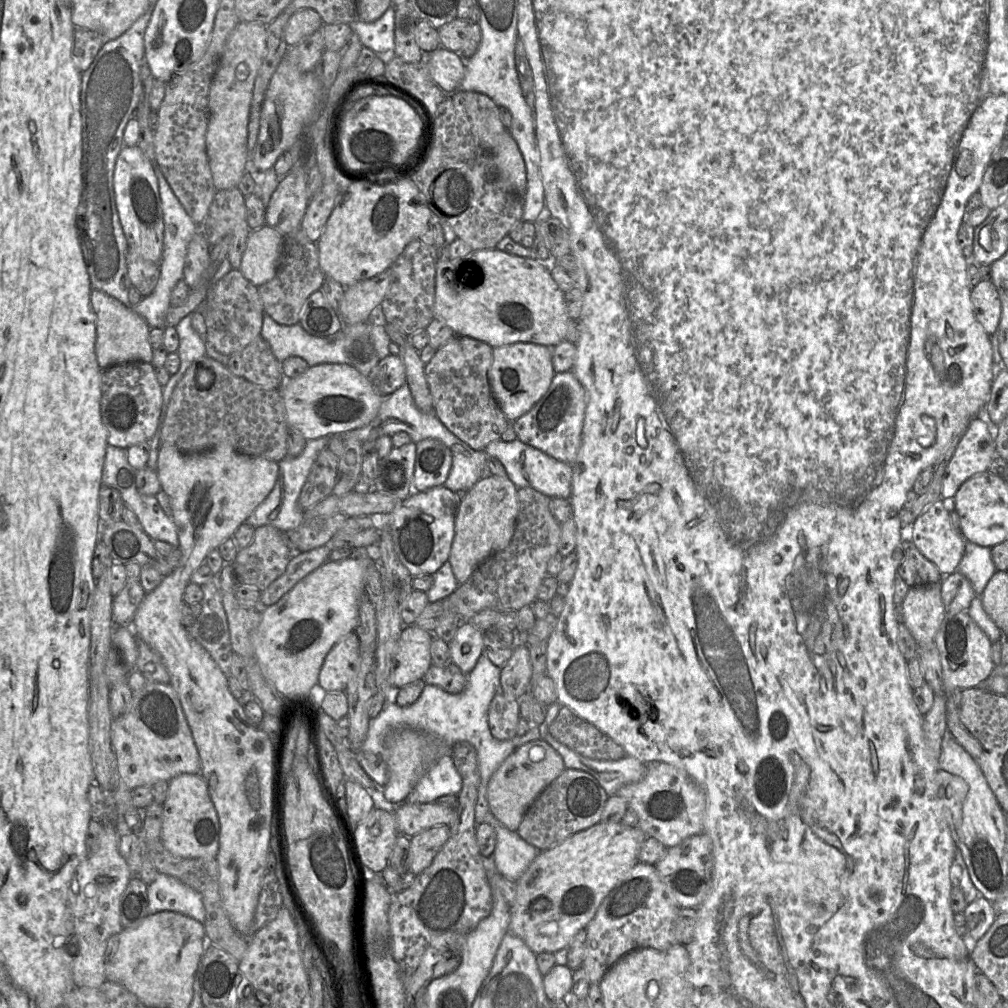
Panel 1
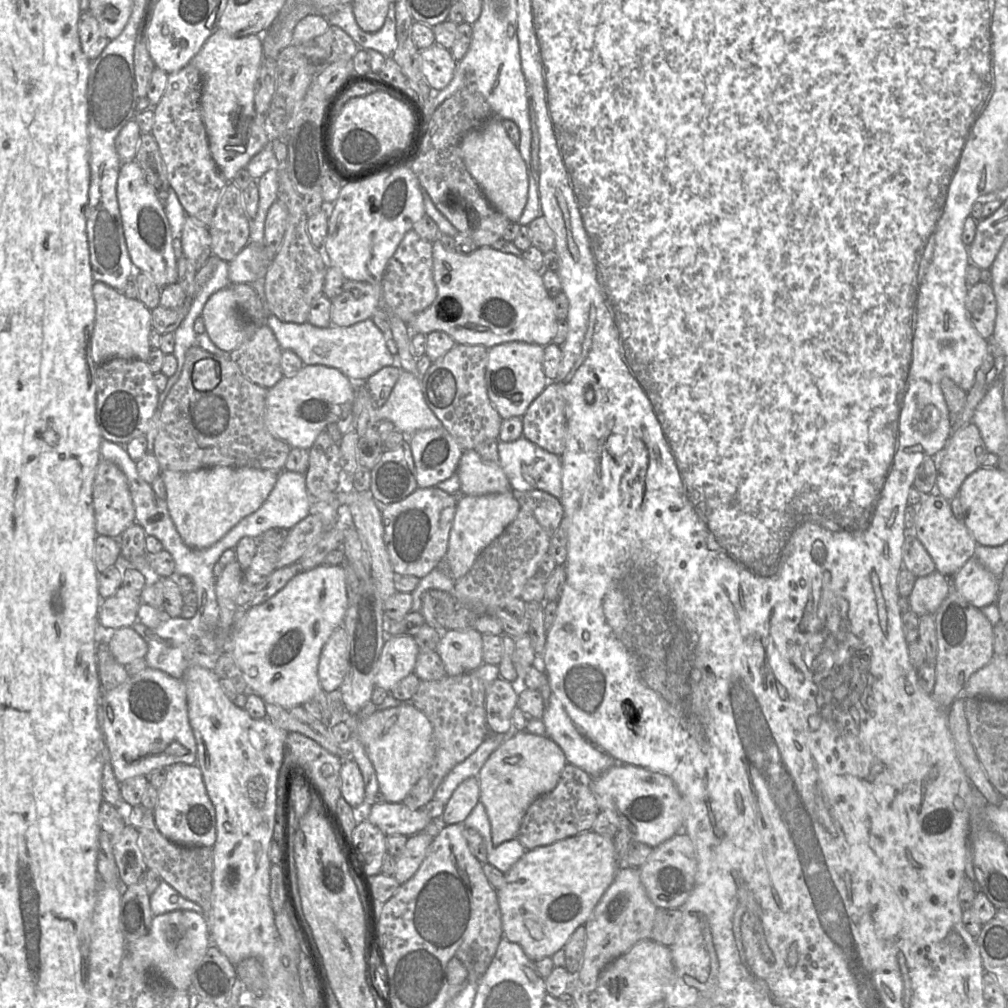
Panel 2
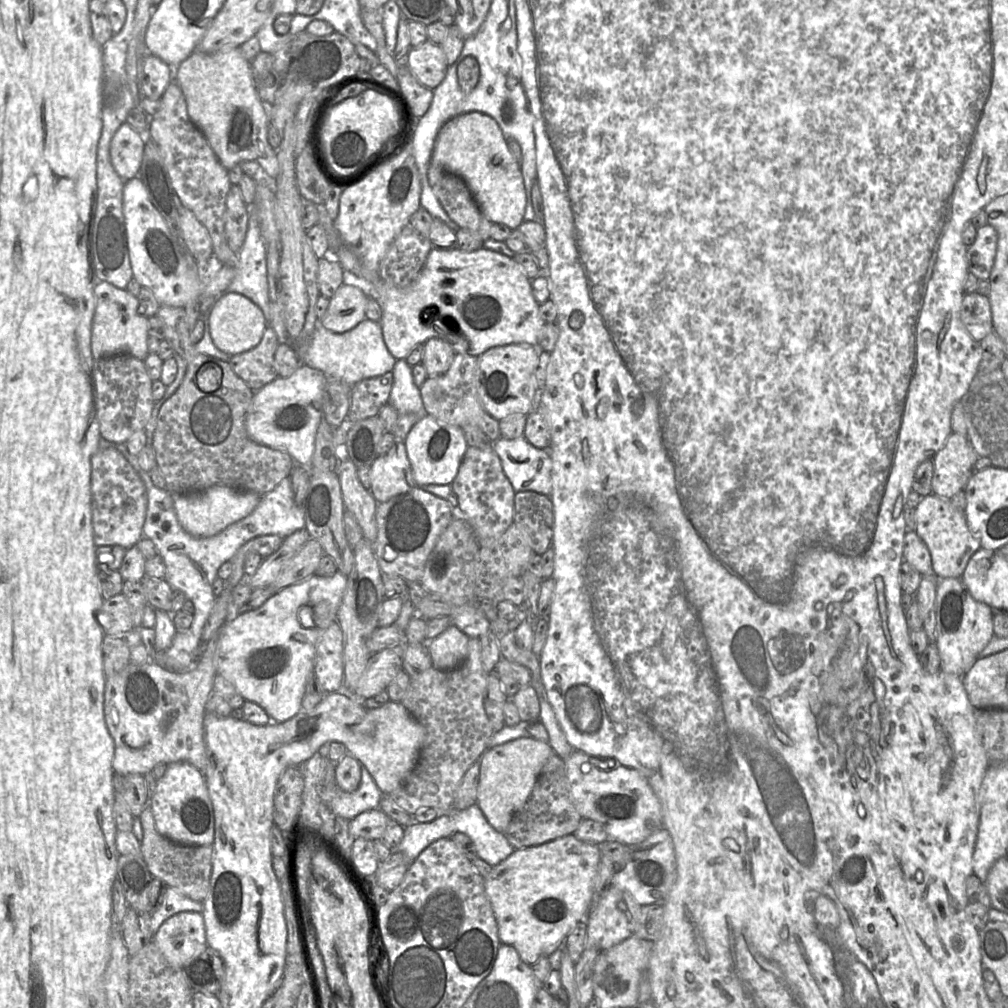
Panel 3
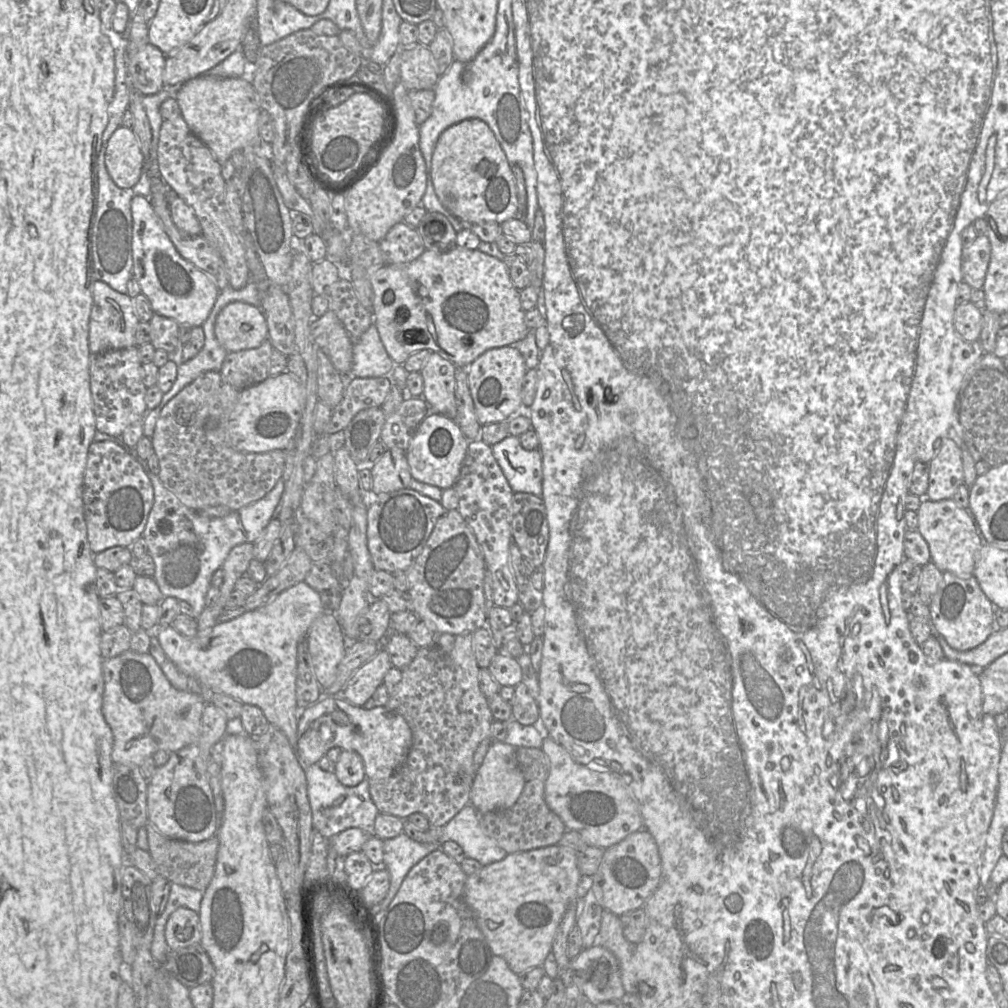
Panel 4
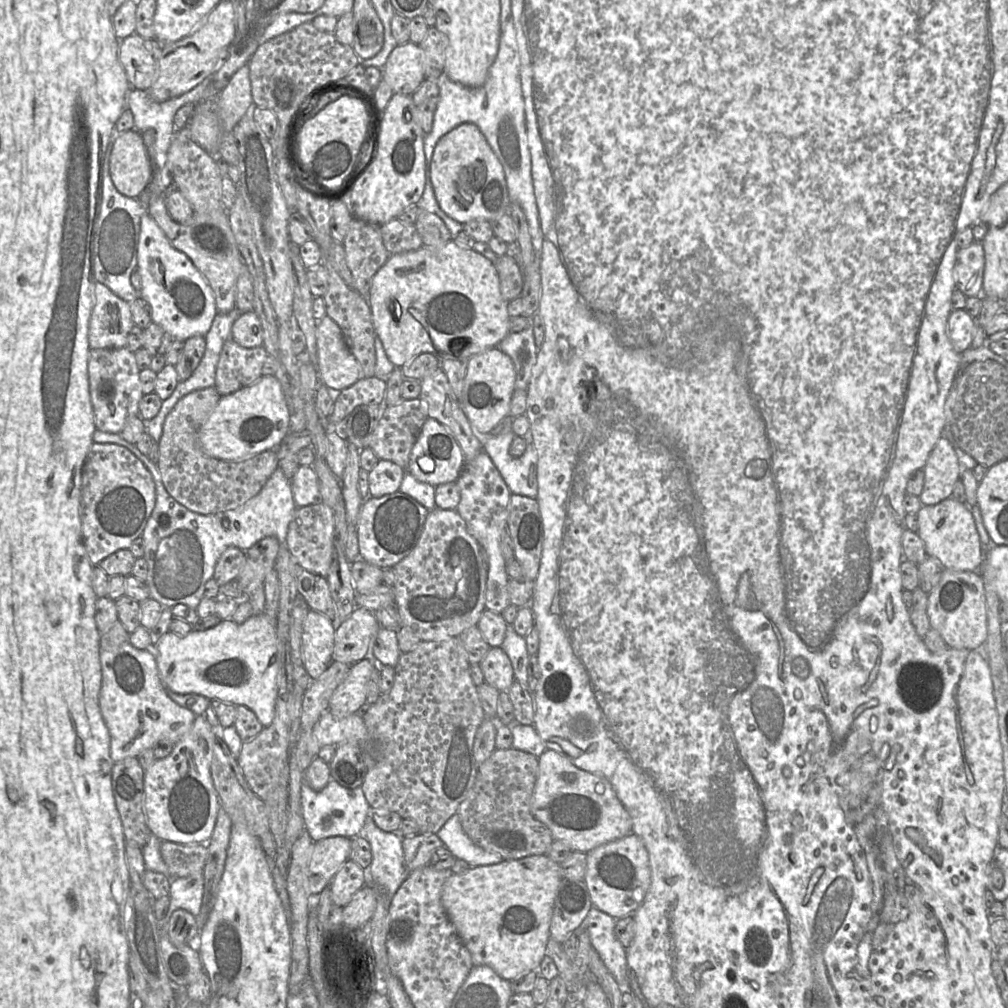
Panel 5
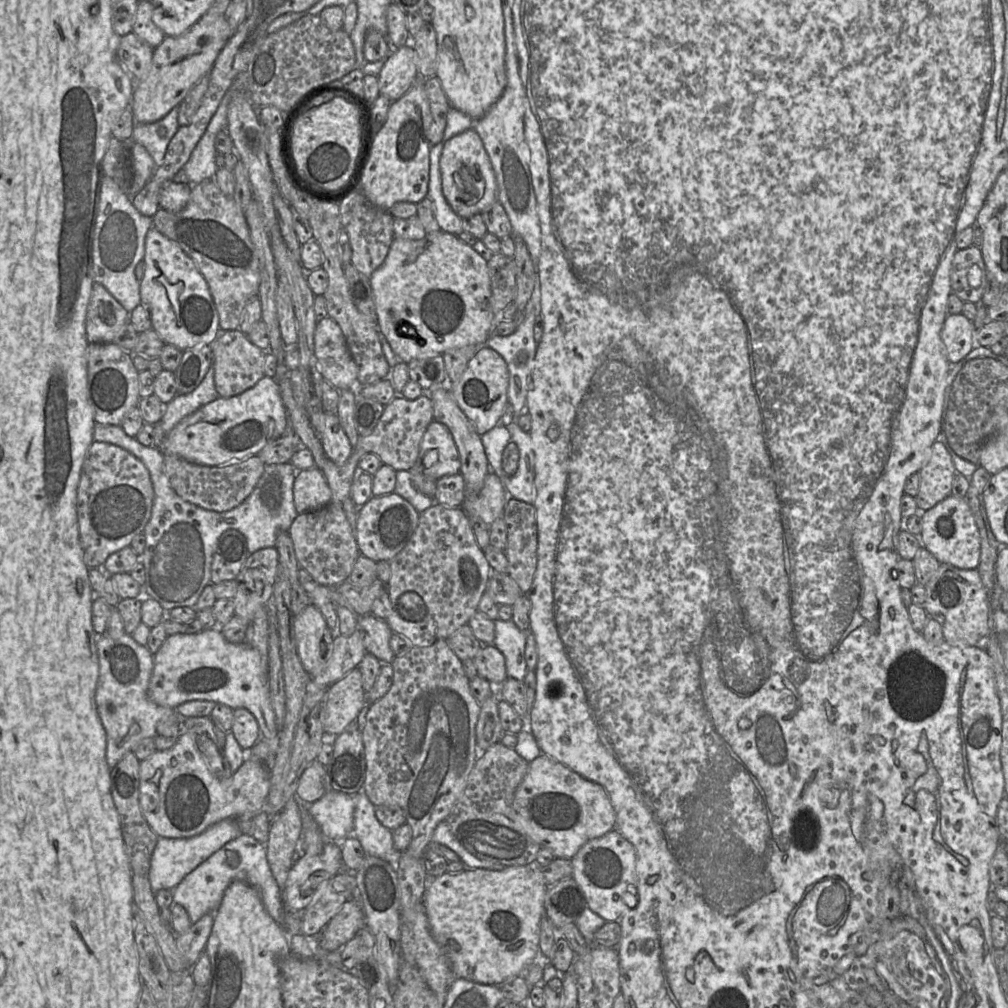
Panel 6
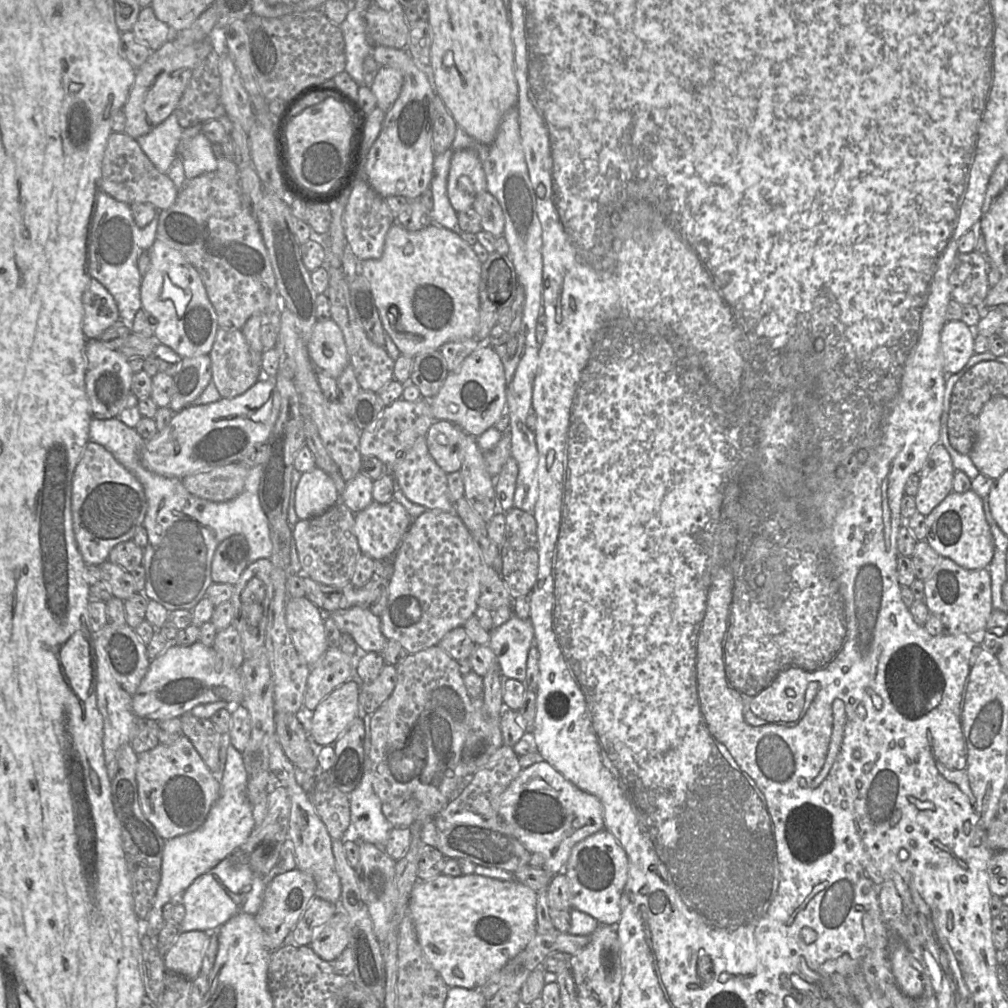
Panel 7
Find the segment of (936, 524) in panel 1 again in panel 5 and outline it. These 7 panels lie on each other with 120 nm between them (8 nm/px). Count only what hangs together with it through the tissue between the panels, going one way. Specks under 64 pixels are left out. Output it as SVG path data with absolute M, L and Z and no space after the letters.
M950 497L935 505L922 505L917 513L917 520L917 533L924 542L927 556L935 558L946 570L980 573L984 562L984 547L966 504Z

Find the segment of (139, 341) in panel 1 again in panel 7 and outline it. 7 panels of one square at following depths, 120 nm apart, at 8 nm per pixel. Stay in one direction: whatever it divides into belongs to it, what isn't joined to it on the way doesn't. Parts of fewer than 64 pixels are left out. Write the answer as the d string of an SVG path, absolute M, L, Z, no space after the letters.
M90 279L82 305L82 330L87 340L98 340L120 318L114 298L96 279Z

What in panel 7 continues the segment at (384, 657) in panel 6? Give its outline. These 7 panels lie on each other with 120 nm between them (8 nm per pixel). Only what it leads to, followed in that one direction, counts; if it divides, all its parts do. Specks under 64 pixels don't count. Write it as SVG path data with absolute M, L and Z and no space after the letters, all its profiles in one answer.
M354 606L348 609L340 609L331 613L325 613L330 616L342 633L350 634L355 640L360 653L378 652L384 649L387 639L381 630L380 617L374 615L368 607Z

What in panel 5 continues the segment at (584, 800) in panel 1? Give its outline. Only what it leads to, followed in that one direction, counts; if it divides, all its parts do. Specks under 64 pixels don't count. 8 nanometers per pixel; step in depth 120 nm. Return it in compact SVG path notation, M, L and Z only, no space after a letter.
M495 749L479 764L473 787L459 805L457 813L464 832L478 846L500 854L504 860L517 860L534 855L545 855L554 842L549 828L532 813L531 799L538 777L538 757L515 749Z

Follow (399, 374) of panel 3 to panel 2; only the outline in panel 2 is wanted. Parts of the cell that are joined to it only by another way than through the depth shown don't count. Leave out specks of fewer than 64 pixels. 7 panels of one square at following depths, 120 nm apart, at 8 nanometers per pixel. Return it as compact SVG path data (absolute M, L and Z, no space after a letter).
M401 371L401 374L392 389L385 404L373 410L370 417L369 426L377 426L382 420L388 420L395 426L395 430L404 433L404 436L411 436L414 433L426 429L442 429L443 425L429 408L422 391L421 377L410 372Z

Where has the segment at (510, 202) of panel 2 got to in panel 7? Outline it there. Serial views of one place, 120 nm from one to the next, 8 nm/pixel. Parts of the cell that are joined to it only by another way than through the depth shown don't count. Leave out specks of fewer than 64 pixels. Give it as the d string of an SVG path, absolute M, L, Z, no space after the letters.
M468 149L455 152L450 161L447 177L447 196L456 213L471 208L476 198L485 191L485 173L481 161L475 152Z

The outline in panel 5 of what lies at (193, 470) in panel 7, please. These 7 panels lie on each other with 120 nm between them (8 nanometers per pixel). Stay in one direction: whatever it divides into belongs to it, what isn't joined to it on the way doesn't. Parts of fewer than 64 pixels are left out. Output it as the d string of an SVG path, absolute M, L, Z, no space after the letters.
M275 375L260 377L255 383L221 396L213 412L199 430L198 441L207 455L227 461L243 461L275 449L290 432L290 410Z

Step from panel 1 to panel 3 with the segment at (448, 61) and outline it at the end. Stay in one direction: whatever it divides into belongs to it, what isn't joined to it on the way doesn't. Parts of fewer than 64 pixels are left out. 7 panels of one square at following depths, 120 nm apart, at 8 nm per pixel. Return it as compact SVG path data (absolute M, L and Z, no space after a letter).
M430 41L411 48L404 64L419 83L431 90L442 83L449 67L441 46Z

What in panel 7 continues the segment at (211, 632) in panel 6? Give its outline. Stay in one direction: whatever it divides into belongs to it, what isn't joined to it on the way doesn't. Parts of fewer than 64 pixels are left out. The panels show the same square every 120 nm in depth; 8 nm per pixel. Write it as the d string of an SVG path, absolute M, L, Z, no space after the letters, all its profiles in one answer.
M199 640L190 646L180 646L169 643L166 649L152 659L146 675L142 679L132 700L134 714L147 722L160 722L172 718L180 718L189 713L195 706L225 701L229 704L242 703L243 687L240 669L236 670L223 662L213 647L207 647Z

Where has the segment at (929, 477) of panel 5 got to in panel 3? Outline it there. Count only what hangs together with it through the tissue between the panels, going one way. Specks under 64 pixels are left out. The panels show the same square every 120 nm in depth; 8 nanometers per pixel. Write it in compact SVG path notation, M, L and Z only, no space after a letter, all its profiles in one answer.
M951 433L944 447L933 457L932 494L951 499L963 490L975 472L978 458L966 437Z

